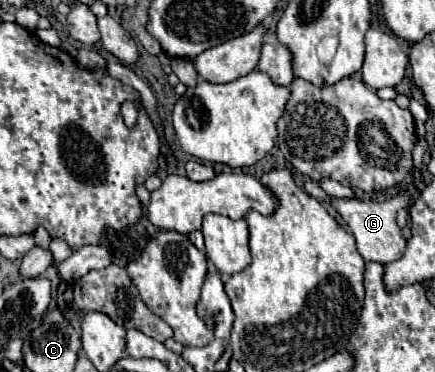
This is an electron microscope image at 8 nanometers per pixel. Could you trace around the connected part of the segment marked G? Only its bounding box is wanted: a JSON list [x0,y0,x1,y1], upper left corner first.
[333,195,409,265]

